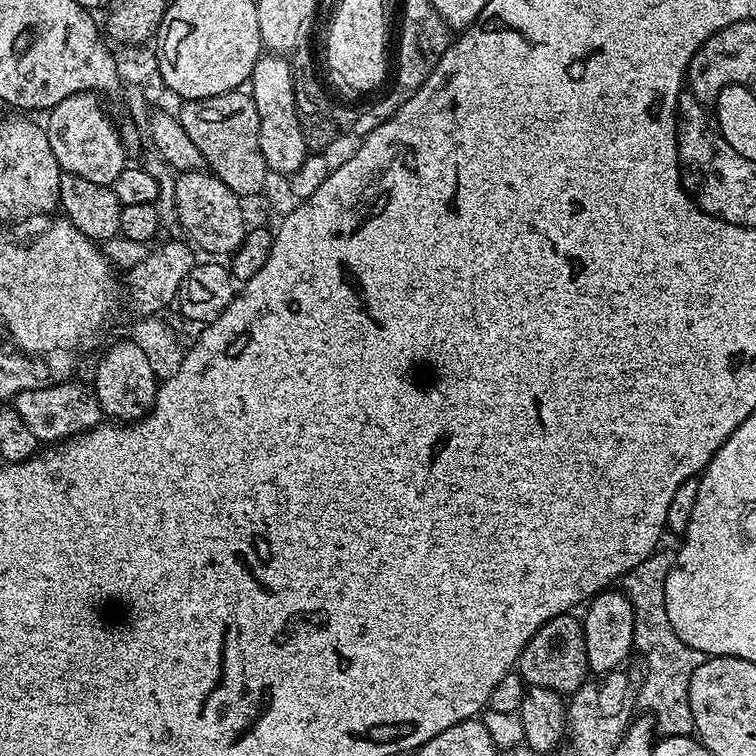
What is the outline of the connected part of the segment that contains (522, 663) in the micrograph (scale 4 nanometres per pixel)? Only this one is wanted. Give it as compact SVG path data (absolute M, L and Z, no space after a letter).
M565 614L550 618L538 629L534 638L526 642L518 661L518 671L525 685L542 686L546 690L571 694L589 679L584 625L574 617L575 615Z

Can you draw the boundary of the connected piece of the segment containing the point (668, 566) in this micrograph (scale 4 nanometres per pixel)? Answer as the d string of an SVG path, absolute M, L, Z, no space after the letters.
M661 546L620 580L621 591L629 598L634 618L634 652L644 663L644 681L638 684L638 704L650 717L657 737L692 736L695 733L694 714L690 714L688 687L690 678L704 659L703 652L694 650L674 634L670 618L666 618L666 578L676 561L670 547Z

